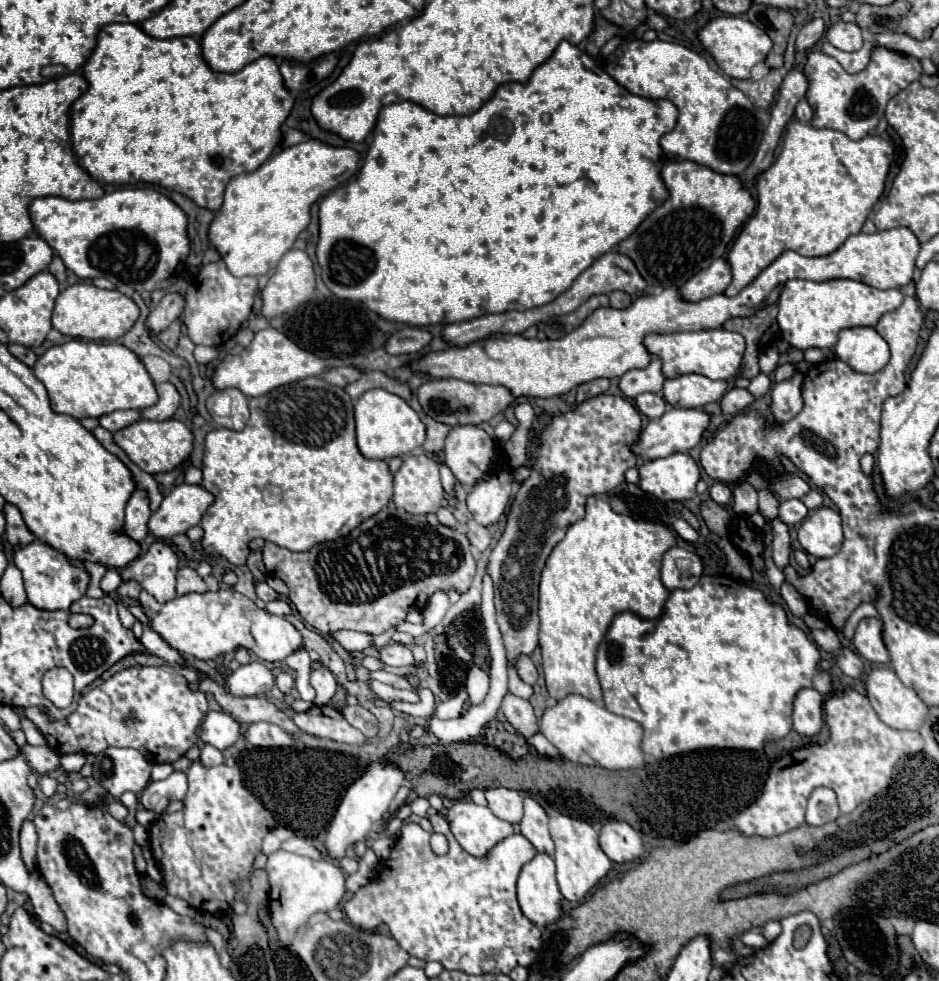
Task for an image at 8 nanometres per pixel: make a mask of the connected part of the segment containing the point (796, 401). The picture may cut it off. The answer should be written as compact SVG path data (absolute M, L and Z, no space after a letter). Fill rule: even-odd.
M795 371L789 379L775 383L771 395L773 395L773 415L775 421L789 421L803 409L803 397L801 397L801 385L803 385L803 373Z

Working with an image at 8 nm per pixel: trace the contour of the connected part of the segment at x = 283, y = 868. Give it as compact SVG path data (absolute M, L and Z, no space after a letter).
M279 849L267 857L265 871L269 875L269 885L271 885L269 897L273 903L279 901L281 905L281 907L269 907L271 923L277 929L279 941L285 947L291 945L297 929L305 925L305 921L309 921L311 915L319 911L335 909L345 895L345 875L333 861L327 861L327 859L315 861L315 859Z

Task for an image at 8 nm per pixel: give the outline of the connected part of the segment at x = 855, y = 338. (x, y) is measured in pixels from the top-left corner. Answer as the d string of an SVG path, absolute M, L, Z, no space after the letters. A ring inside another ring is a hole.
M873 327L843 329L833 351L857 373L877 373L889 361L889 345Z

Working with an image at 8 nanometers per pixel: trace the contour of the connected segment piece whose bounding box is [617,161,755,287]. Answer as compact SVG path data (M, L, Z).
M671 161L665 163L661 169L661 179L667 187L667 199L631 233L625 241L619 243L619 253L627 255L635 267L639 269L641 277L655 287L681 287L687 279L691 279L701 269L709 267L715 259L723 257L729 249L731 239L735 237L737 229L751 217L755 211L755 201L751 193L743 187L741 179L735 175L721 175L711 171L709 167L697 165L693 161Z

